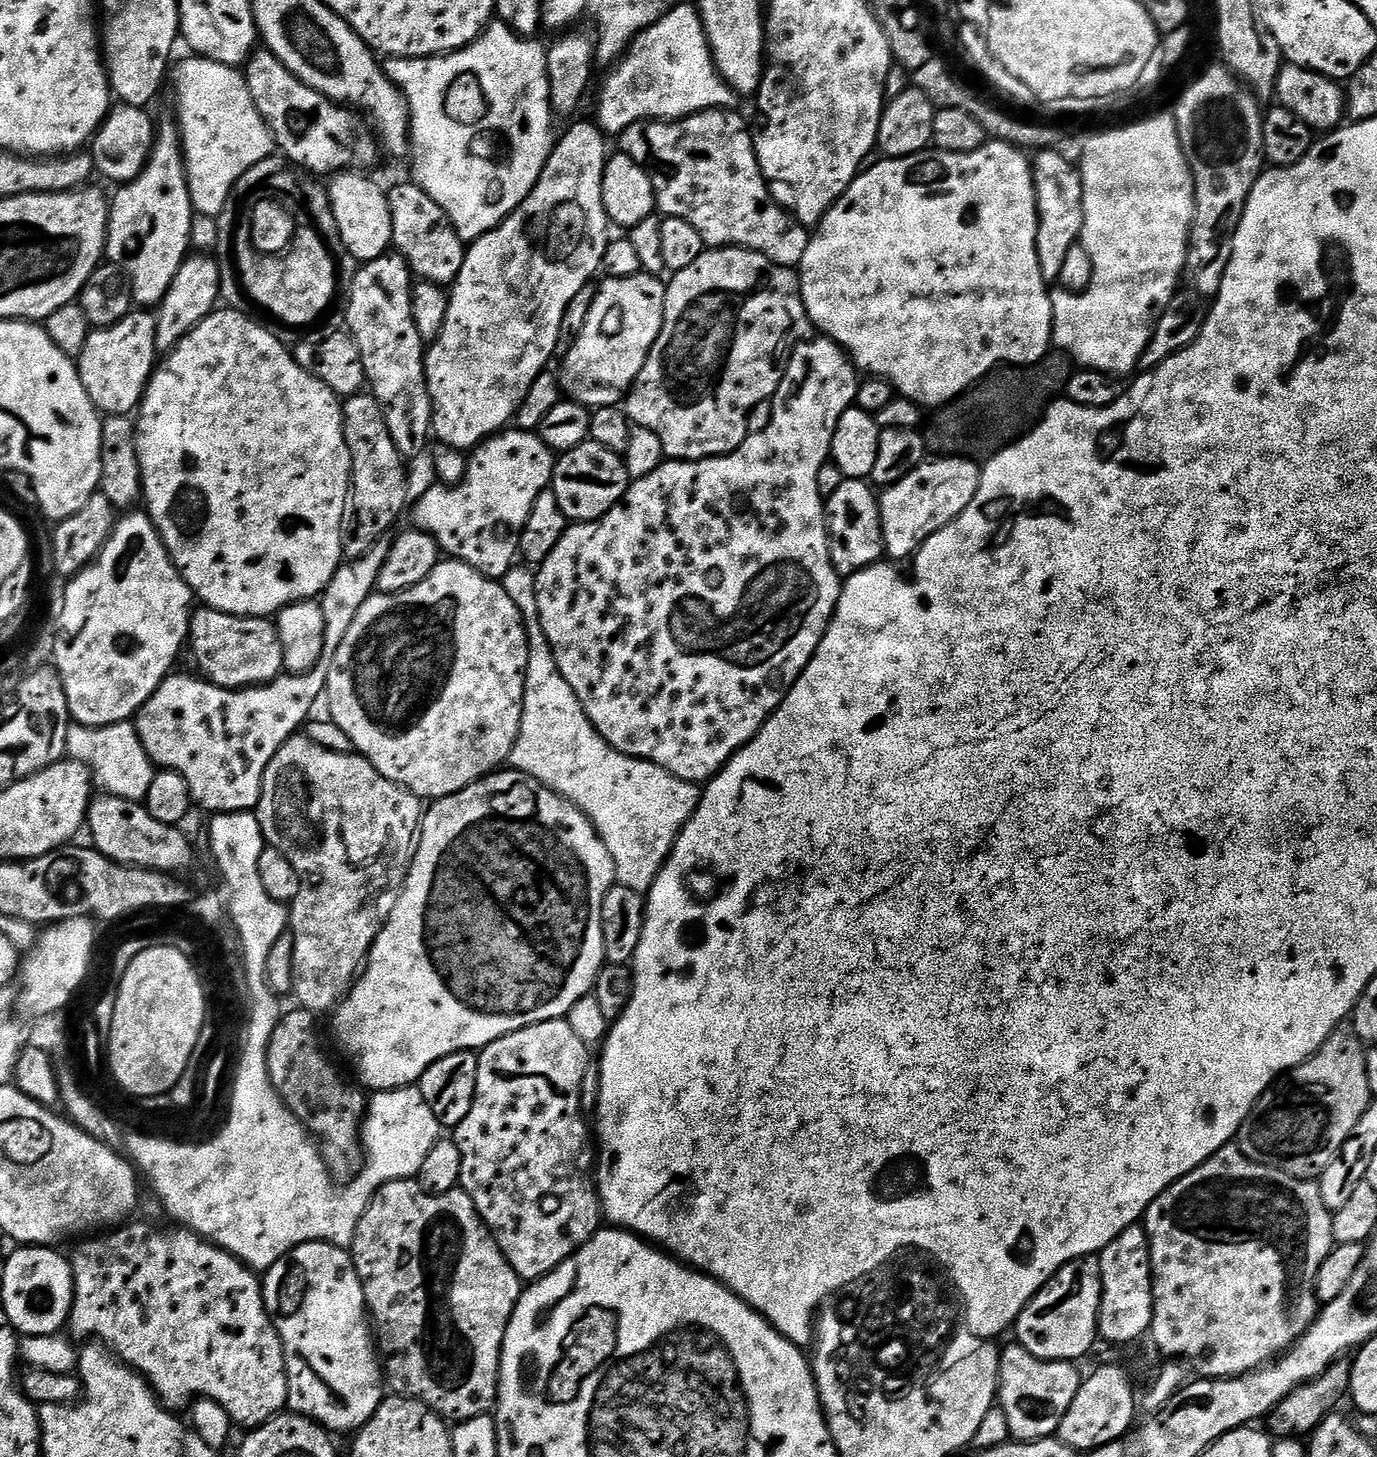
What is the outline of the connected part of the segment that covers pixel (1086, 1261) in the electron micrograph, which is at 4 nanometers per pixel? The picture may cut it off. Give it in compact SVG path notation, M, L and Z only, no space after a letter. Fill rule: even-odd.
M1096 1256L1072 1260L1052 1275L1048 1285L1024 1307L1014 1325L1015 1339L1034 1358L1043 1360L1080 1359L1098 1344L1100 1303L1102 1302L1102 1266Z

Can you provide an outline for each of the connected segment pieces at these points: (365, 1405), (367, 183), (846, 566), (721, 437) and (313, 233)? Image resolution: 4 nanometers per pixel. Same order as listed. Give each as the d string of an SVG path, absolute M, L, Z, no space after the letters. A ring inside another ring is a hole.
M300 1244L267 1269L262 1283L264 1305L280 1335L288 1366L287 1411L315 1420L332 1434L352 1434L363 1428L384 1401L386 1377L370 1323L368 1303L364 1300L364 1287L351 1255L335 1244Z
M349 170L333 175L327 185L330 202L334 206L334 218L338 218L338 230L342 234L342 242L346 245L346 250L350 250L350 254L354 254L354 258L361 262L383 256L392 248L388 194L368 176L371 175Z
M846 478L842 486L838 486L838 490L826 498L826 515L830 558L841 577L853 576L863 568L870 568L885 559L878 492L868 480Z
M713 248L706 250L698 258L698 262L686 266L686 270L675 273L667 281L664 289L664 321L658 334L658 342L650 350L638 378L626 393L626 411L629 420L638 426L646 426L646 430L654 430L662 442L662 450L668 460L708 460L711 456L728 456L749 436L748 416L754 406L771 401L776 395L778 386L784 377L784 368L788 364L792 352L799 344L813 335L812 320L808 316L806 306L800 293L800 278L793 269L778 266L770 258L749 248Z
M240 224L236 232L236 265L241 282L250 298L258 302L269 317L277 316L284 324L312 324L332 304L338 285L338 269L324 237L315 227L304 226L297 231L287 252L267 256L252 244L250 226Z

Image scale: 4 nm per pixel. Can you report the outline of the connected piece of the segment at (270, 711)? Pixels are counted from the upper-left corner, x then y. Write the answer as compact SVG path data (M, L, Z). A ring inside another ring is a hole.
M383 539L362 558L341 563L334 578L330 578L330 582L324 587L319 601L322 614L326 618L326 642L322 650L322 660L309 672L281 674L271 684L258 684L250 688L223 688L199 675L169 674L162 686L158 686L158 690L154 690L152 697L140 707L134 723L138 738L142 738L142 746L146 746L146 754L150 754L152 763L161 769L169 768L181 772L186 778L186 784L190 786L192 803L197 809L205 808L208 814L251 812L255 809L256 803L260 801L266 766L270 766L274 754L278 754L282 745L307 725L313 715L312 707L319 700L321 703L328 687L329 662L334 658L338 646L342 646L342 638L346 638L350 631L362 602L366 602L366 598L376 592L378 570L382 570L382 562L386 562L389 547L389 541Z

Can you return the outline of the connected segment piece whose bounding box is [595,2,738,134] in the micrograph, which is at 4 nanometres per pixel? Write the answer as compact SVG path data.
M677 3L661 20L637 34L628 51L609 72L612 73L605 78L600 88L600 109L595 116L601 129L608 134L622 133L626 126L634 126L634 122L639 120L680 120L684 116L693 116L695 112L709 112L711 108L731 109L735 105L732 103L738 100L712 61L712 47L708 44L695 3Z

